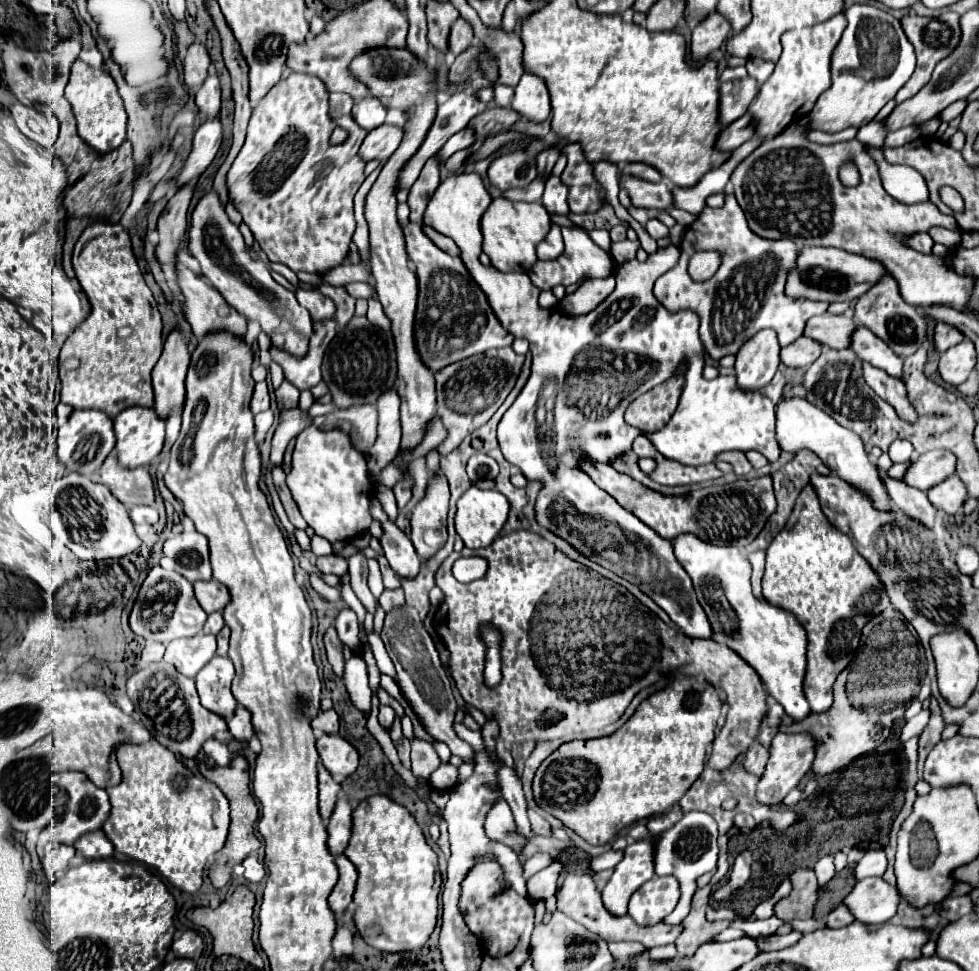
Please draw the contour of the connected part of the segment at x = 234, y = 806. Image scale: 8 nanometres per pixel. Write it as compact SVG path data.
M237 755L235 759L231 759L231 763L227 767L217 767L217 765L211 767L207 763L201 763L199 765L199 771L225 793L225 797L229 799L229 805L231 805L231 827L229 827L227 843L215 855L215 861L209 867L209 879L211 879L211 883L215 887L223 887L231 879L233 865L241 863L249 853L253 853L253 851L257 851L261 847L261 841L253 833L255 831L253 825L255 825L255 821L259 817L259 809L257 809L255 799L253 799L251 789L249 789L249 763L247 763L247 759L243 755Z

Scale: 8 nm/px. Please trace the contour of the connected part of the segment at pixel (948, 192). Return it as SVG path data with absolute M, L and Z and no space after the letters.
M944 186L940 189L940 197L941 201L947 205L947 207L951 207L955 213L959 211L963 211L963 199L961 199L961 195L953 189L953 187Z

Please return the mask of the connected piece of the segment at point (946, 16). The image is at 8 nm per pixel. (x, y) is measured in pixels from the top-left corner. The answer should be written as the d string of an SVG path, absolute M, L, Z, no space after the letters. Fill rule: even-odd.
M943 11L937 17L919 17L919 15L905 15L901 17L901 27L909 39L909 43L915 47L917 53L917 69L911 75L911 79L897 91L895 101L905 101L911 95L915 95L919 91L919 87L923 87L923 83L929 81L931 71L935 69L935 65L939 61L943 61L947 55L951 55L955 51L955 47L959 45L961 39L961 25L959 25L959 15L953 11Z

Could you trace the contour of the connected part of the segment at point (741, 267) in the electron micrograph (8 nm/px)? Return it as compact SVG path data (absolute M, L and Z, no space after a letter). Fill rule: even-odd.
M733 193L725 195L723 207L705 207L697 215L697 219L685 229L679 249L679 263L655 281L653 293L657 301L669 311L691 309L699 315L699 337L703 339L705 351L717 361L725 355L735 355L747 339L767 327L777 331L779 345L785 347L803 335L809 317L823 315L829 307L821 301L791 299L783 295L785 271L795 261L797 247L787 239L773 241L755 235L749 229L743 209L739 207ZM699 251L717 251L721 255L721 265L717 273L701 283L693 281L687 273L689 257Z

